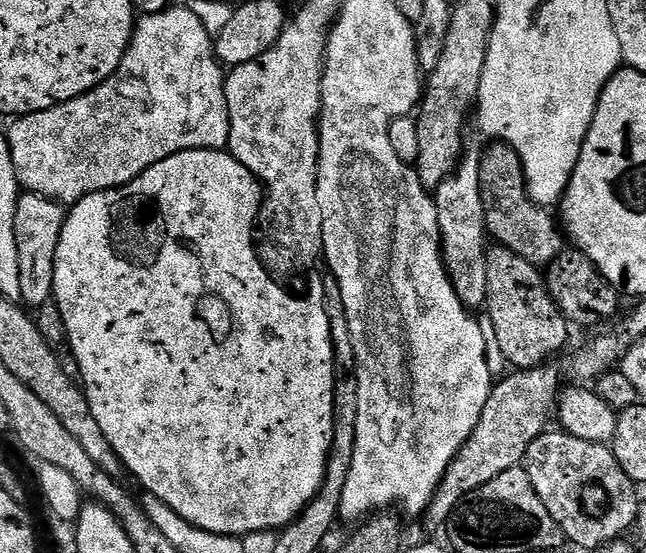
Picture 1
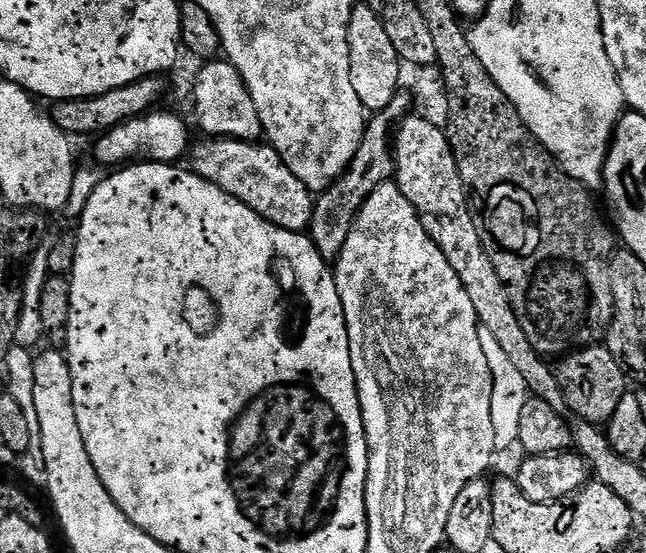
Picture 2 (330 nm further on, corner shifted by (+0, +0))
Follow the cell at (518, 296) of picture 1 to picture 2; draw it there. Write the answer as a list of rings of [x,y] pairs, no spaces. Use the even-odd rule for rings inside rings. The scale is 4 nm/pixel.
[[[584,346],[569,352],[572,353],[554,368],[557,382],[561,384],[562,394],[565,395],[565,402],[573,413],[576,411],[575,415],[579,419],[597,426],[607,425],[626,391],[624,365],[617,362],[607,346]]]

